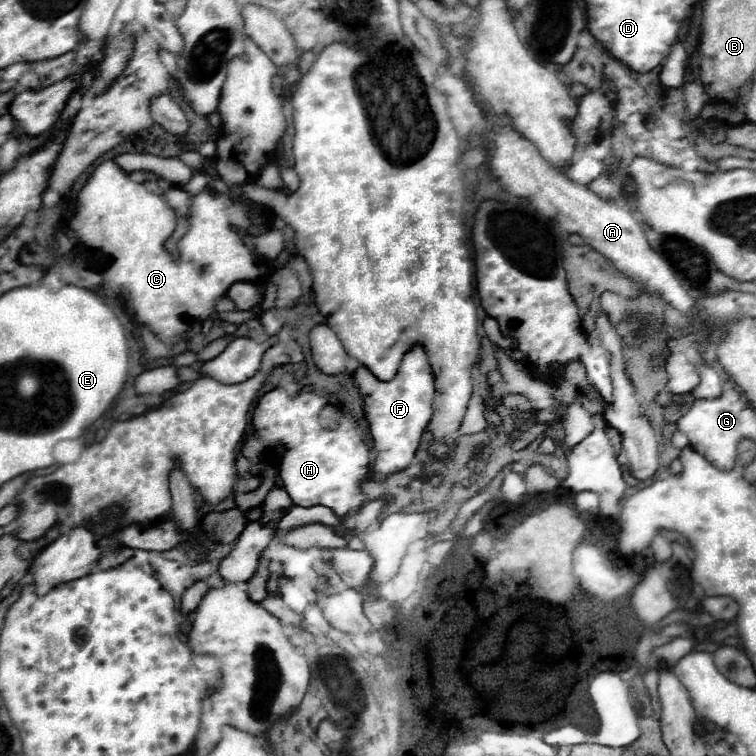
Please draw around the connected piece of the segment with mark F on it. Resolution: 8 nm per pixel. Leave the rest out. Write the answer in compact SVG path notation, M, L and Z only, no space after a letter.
M421 345L411 347L403 357L397 375L389 381L375 379L375 375L371 375L371 369L363 365L355 369L353 379L363 397L363 411L365 419L369 421L369 433L375 451L375 461L371 465L369 479L391 477L395 473L405 471L415 459L423 433L427 431L427 423L431 423L433 415L435 375L431 371L431 363L427 359L425 349Z

